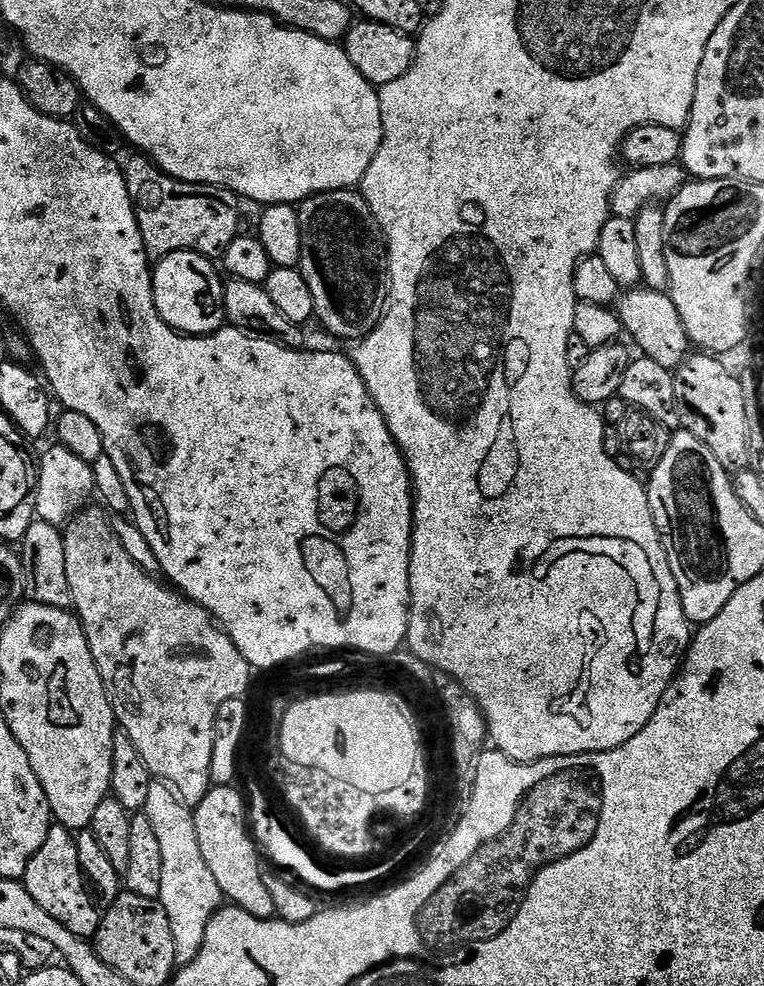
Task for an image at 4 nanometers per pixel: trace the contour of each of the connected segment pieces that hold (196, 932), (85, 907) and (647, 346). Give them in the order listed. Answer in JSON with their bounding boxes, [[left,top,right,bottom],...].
[[142,782,225,962],[22,823,102,941],[614,286,690,370]]

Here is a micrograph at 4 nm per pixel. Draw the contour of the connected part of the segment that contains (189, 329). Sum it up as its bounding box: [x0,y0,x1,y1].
[152,252,225,336]

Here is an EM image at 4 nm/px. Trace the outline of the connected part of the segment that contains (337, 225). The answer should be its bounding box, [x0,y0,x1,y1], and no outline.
[298,191,388,342]

